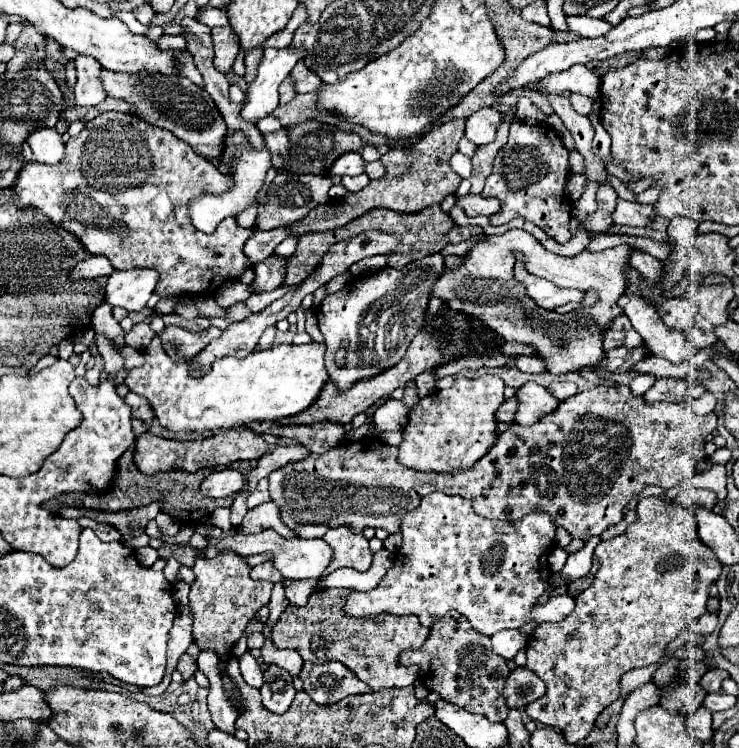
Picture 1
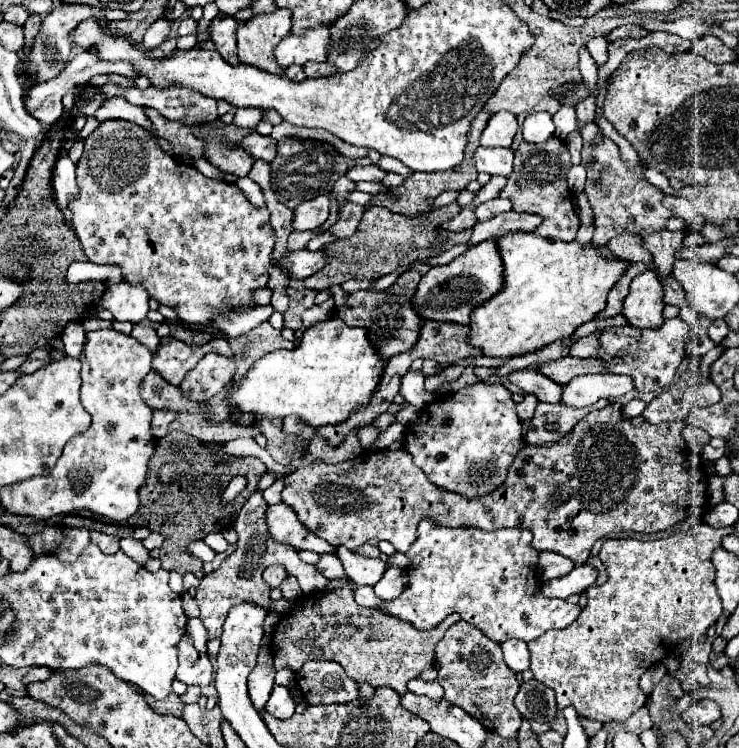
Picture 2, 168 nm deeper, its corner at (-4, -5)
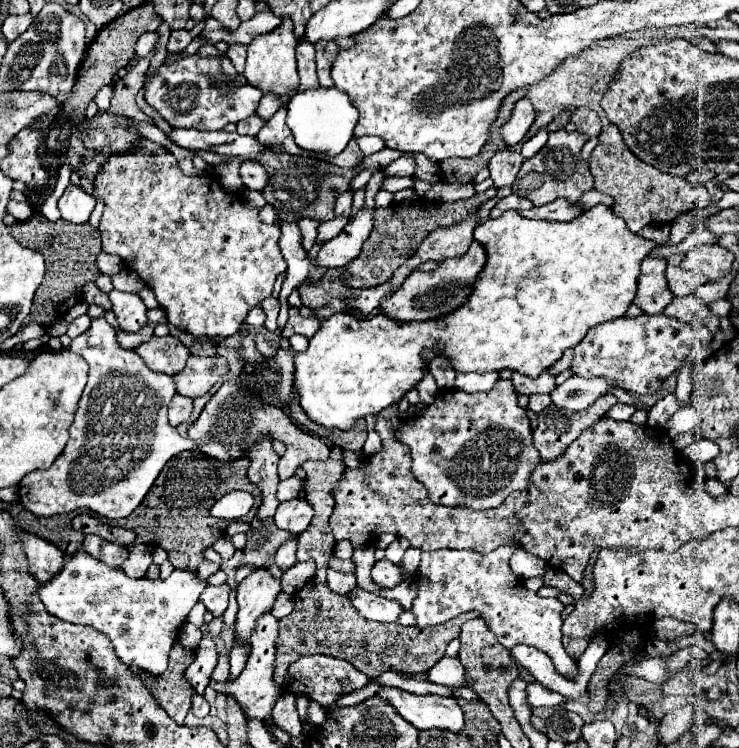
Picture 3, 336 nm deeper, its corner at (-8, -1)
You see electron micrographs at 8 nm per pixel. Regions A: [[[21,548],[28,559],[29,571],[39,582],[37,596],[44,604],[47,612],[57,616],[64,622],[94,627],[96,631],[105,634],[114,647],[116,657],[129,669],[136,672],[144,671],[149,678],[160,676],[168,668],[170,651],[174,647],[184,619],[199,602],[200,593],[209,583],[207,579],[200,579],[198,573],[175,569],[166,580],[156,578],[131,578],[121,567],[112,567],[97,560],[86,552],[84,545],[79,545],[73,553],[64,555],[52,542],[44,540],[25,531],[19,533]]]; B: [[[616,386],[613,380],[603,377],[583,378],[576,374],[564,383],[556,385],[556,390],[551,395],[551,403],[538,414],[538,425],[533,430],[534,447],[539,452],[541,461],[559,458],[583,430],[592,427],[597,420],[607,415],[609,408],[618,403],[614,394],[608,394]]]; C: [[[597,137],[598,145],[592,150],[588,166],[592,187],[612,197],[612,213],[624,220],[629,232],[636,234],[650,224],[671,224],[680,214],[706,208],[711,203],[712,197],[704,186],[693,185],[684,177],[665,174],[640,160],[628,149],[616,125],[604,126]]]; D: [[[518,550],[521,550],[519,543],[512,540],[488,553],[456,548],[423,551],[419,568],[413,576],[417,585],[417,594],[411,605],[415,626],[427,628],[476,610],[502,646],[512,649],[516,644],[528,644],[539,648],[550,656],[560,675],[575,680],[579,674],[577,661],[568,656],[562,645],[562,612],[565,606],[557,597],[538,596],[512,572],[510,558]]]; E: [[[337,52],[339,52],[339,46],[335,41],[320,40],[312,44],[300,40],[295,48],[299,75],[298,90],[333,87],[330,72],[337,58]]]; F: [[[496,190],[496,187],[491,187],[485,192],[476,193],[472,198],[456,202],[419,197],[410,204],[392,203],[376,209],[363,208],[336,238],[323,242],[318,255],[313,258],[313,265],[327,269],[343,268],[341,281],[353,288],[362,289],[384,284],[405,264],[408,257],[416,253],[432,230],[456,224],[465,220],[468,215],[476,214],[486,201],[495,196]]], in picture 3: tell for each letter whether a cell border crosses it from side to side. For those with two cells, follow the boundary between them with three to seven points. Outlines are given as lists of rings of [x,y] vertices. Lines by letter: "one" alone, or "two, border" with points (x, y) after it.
A: two, border (65, 555), (59, 569), (46, 581), (39, 584)
B: two, border (607, 394), (601, 395), (590, 405), (578, 410), (558, 407), (551, 403)
C: one
D: one
E: two, border (314, 44), (314, 66), (320, 86)
F: two, border (373, 209), (372, 226), (360, 251), (343, 268)

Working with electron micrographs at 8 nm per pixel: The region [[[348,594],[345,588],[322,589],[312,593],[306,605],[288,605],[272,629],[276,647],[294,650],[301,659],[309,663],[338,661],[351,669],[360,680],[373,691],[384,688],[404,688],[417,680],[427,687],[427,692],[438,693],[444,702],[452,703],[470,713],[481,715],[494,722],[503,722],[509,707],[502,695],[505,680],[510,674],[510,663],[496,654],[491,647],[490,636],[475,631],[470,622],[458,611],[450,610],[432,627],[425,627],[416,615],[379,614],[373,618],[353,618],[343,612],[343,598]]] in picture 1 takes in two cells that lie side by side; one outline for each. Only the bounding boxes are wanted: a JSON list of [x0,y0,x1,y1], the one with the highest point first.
[[272,588,429,691],[399,611,510,721]]

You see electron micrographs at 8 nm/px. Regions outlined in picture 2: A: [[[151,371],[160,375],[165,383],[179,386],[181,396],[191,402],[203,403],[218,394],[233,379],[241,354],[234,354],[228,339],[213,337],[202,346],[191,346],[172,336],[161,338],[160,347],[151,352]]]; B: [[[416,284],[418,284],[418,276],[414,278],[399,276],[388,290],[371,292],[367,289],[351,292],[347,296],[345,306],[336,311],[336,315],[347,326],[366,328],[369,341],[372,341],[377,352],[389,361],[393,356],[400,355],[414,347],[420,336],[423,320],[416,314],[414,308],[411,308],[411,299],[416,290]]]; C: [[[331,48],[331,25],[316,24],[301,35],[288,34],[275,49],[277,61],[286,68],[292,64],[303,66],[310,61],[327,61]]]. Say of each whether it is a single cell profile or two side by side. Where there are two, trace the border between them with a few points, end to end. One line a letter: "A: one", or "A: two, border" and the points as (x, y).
A: two, border (234, 354), (226, 356), (215, 352), (207, 353), (183, 377), (179, 385)
B: one
C: one

